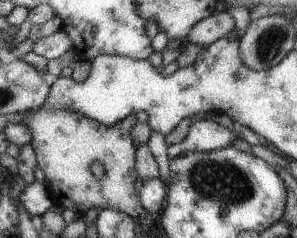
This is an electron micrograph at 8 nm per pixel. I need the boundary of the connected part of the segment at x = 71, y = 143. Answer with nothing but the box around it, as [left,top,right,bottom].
[22,108,144,219]

